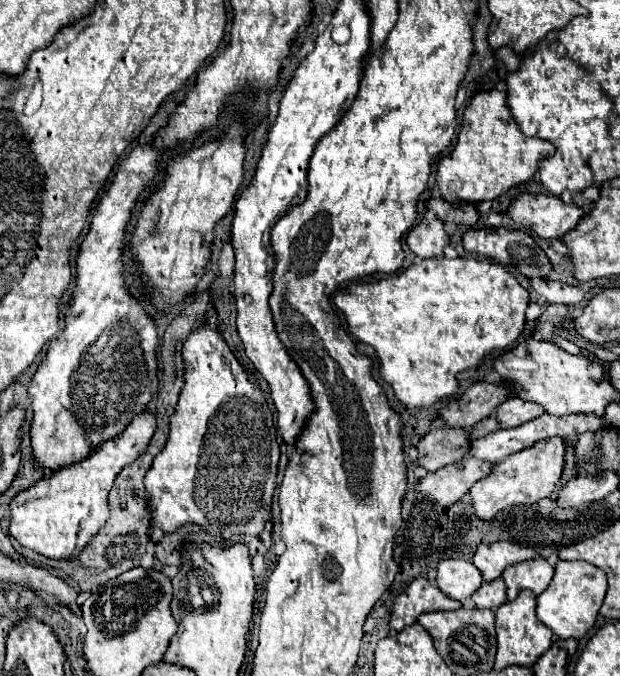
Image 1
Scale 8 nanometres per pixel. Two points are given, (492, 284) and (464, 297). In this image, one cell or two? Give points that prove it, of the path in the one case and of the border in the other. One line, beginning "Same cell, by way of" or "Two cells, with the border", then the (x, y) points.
Same cell, by way of (478, 289)

